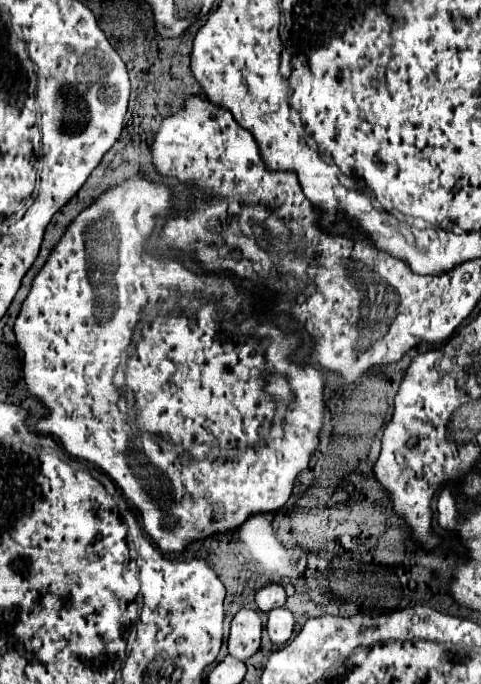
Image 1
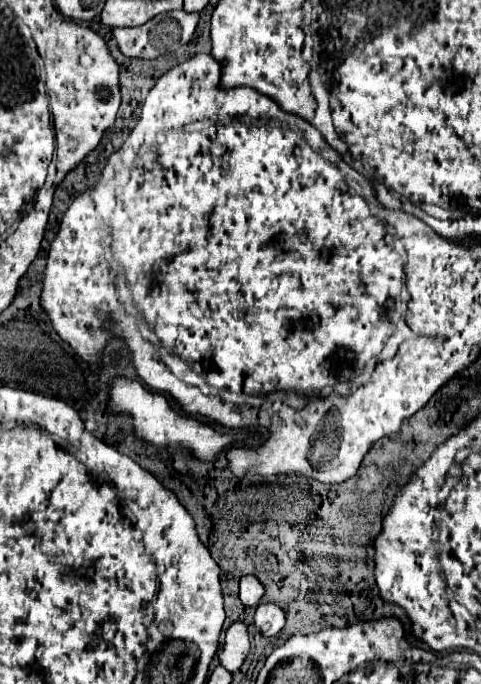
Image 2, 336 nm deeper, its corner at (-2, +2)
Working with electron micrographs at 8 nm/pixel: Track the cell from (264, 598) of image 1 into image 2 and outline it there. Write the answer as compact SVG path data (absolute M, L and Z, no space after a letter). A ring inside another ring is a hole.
M244 575L240 579L240 601L246 607L256 607L264 595L264 587L254 575Z

